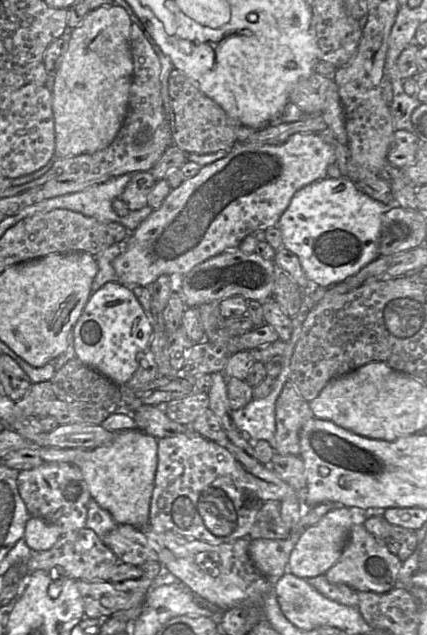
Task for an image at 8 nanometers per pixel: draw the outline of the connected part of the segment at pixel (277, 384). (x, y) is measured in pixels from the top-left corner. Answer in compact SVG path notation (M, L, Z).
M283 362L279 375L275 378L270 394L262 399L252 399L245 407L232 411L232 419L237 429L248 440L258 442L264 440L276 448L275 405L283 386L289 380L290 365Z

